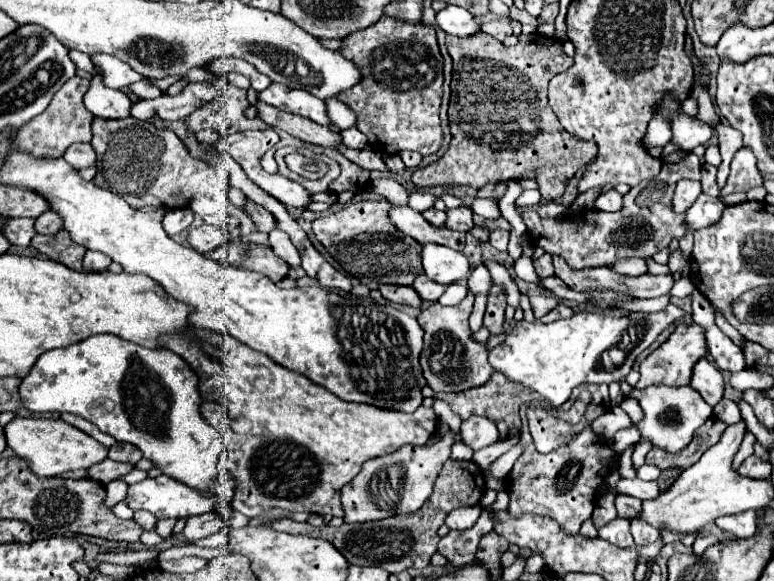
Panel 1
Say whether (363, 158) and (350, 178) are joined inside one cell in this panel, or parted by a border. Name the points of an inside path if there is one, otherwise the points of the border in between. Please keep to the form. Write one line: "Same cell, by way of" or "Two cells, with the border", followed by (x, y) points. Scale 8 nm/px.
Two cells, with the border (338, 150), (346, 158), (349, 158), (353, 163), (360, 165), (363, 169), (368, 169), (370, 172)

